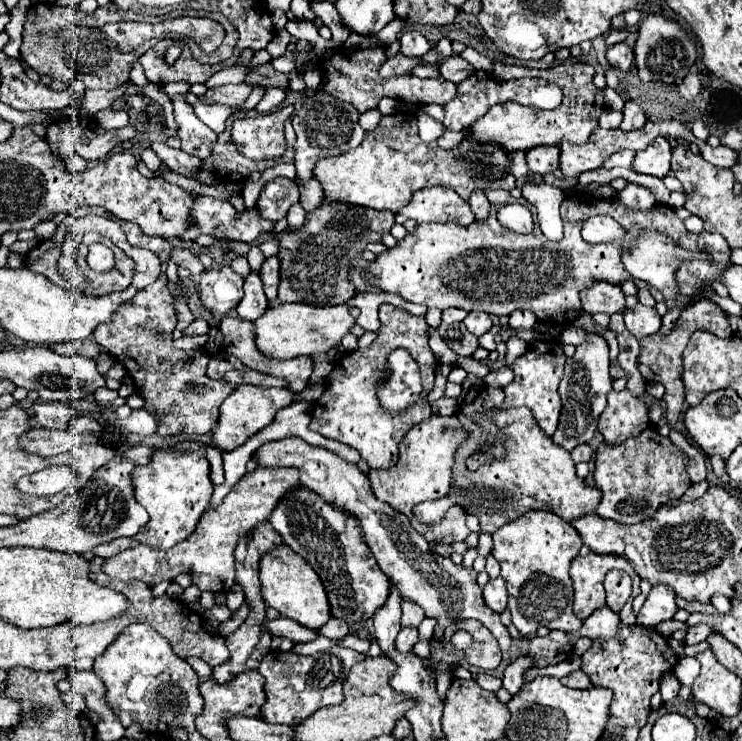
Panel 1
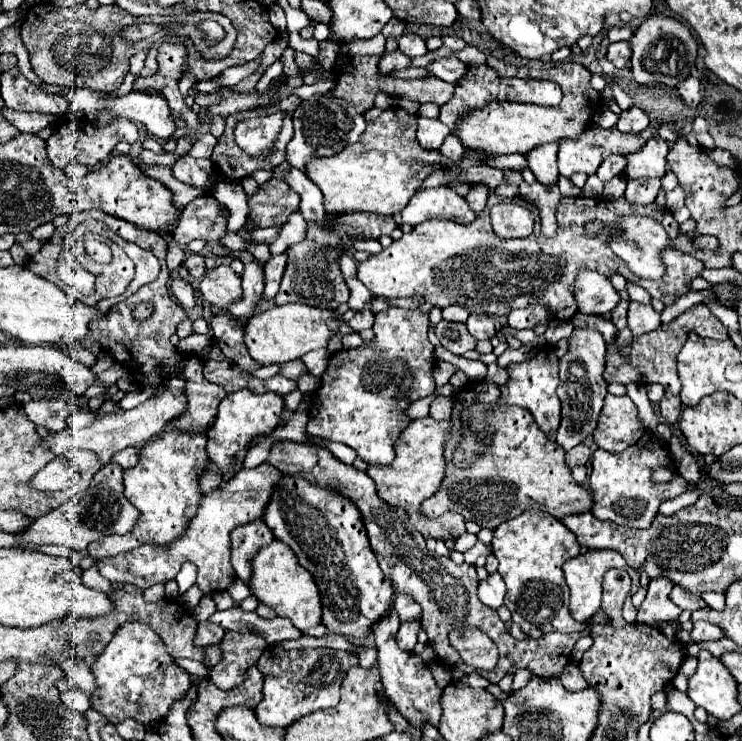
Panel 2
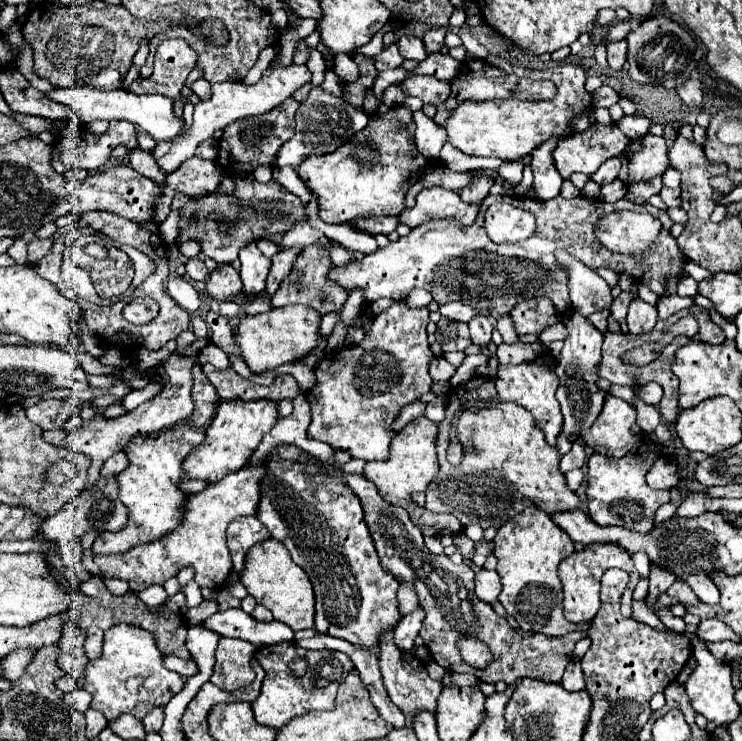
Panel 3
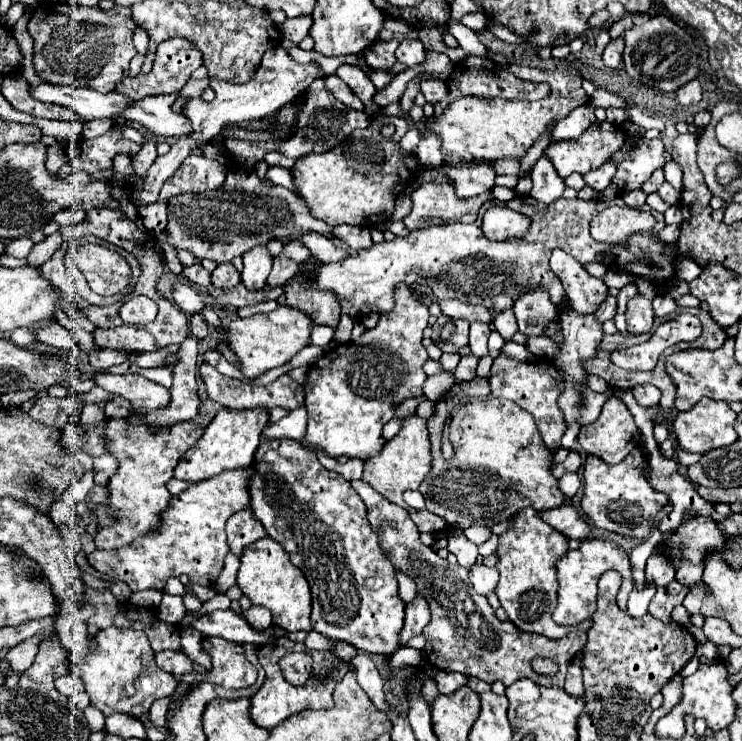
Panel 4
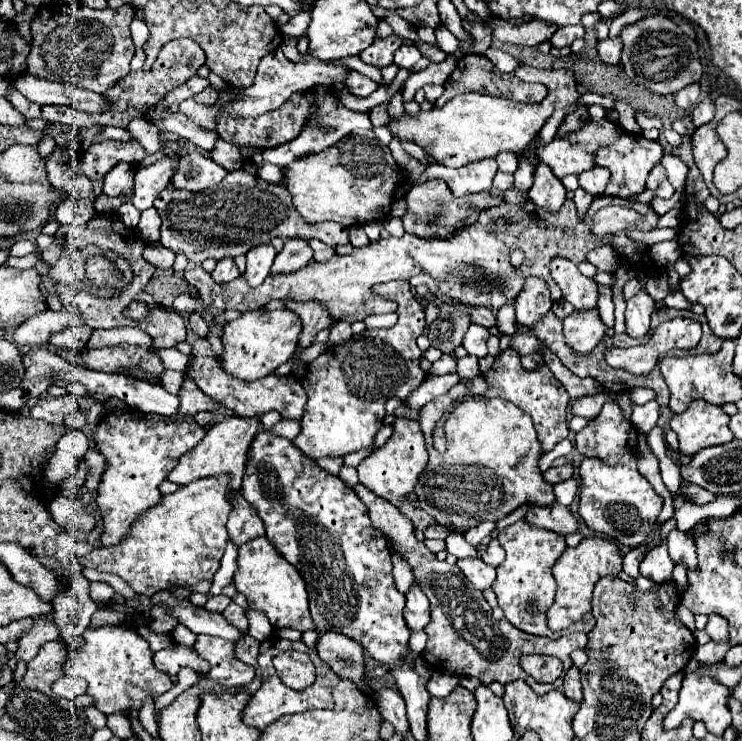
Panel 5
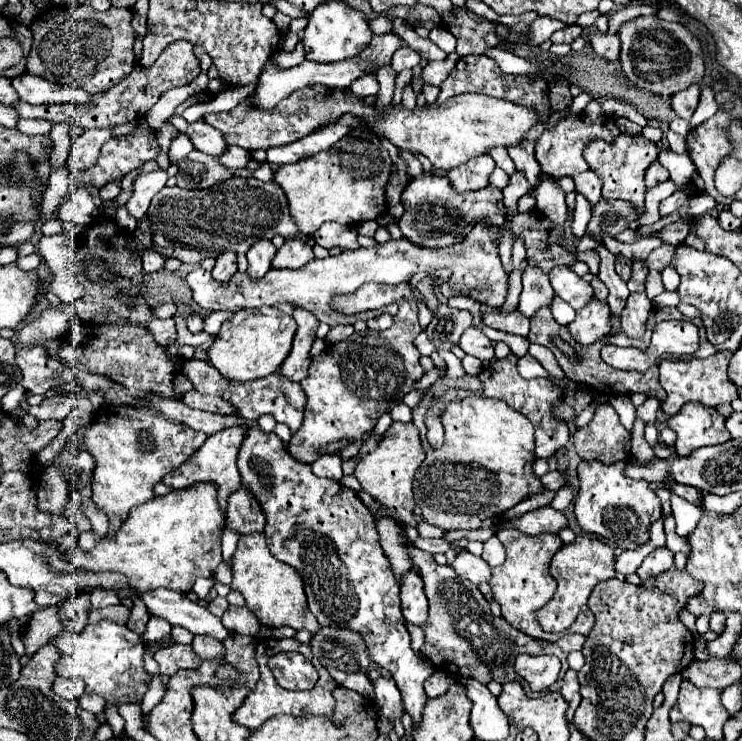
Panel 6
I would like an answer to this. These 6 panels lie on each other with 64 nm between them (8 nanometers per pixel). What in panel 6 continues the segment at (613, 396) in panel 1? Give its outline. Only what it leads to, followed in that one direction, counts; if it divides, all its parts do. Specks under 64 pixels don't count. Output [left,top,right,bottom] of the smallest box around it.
[574,402,630,464]

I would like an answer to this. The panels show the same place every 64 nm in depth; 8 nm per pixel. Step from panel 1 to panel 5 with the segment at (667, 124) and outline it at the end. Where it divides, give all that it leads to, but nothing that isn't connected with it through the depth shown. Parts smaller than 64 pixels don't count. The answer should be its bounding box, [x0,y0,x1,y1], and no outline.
[538,118,620,178]

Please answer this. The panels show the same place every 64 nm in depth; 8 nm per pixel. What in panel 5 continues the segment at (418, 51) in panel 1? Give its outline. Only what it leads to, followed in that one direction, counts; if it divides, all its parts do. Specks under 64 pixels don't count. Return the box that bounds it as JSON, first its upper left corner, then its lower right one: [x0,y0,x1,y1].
[394,42,422,68]

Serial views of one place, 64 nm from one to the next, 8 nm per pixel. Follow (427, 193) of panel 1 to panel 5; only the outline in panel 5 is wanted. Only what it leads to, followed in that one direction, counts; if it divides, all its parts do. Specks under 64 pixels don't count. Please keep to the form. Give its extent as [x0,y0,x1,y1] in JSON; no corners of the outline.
[402,180,502,236]

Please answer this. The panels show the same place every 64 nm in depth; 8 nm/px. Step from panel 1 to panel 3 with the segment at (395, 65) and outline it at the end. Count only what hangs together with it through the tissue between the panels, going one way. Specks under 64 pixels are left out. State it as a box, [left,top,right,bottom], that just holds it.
[374,44,404,72]

